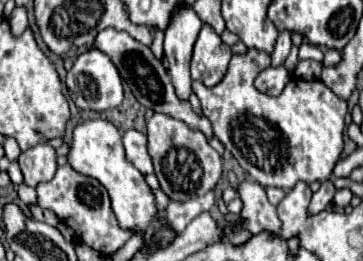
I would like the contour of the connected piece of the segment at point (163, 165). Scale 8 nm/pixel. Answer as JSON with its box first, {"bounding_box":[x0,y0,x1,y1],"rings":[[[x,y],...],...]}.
{"bounding_box":[148,113,222,201],"rings":[[[154,113],[148,123],[148,153],[154,161],[156,177],[162,185],[162,191],[170,199],[186,201],[198,195],[208,193],[216,187],[220,175],[222,175],[222,157],[218,151],[214,151],[202,131],[192,131],[186,123],[180,123],[178,119],[172,119],[170,115]]]}

